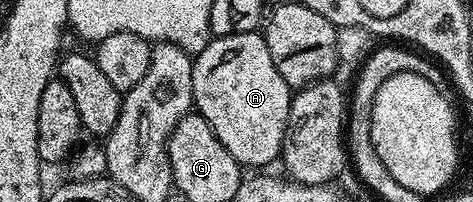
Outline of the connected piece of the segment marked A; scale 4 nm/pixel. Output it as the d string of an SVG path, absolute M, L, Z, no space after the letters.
M260 31L231 34L230 36L219 36L210 39L205 49L193 60L193 80L193 108L195 109L196 115L201 116L209 123L211 130L215 130L215 138L219 138L219 142L223 142L223 146L227 146L227 150L236 158L238 164L244 166L246 169L253 168L249 170L261 170L264 169L261 168L264 164L271 163L273 159L276 161L282 155L285 127L289 120L291 89L287 86L287 82L283 82L283 77L279 74L279 70L275 70L275 62L267 50L267 42Z

